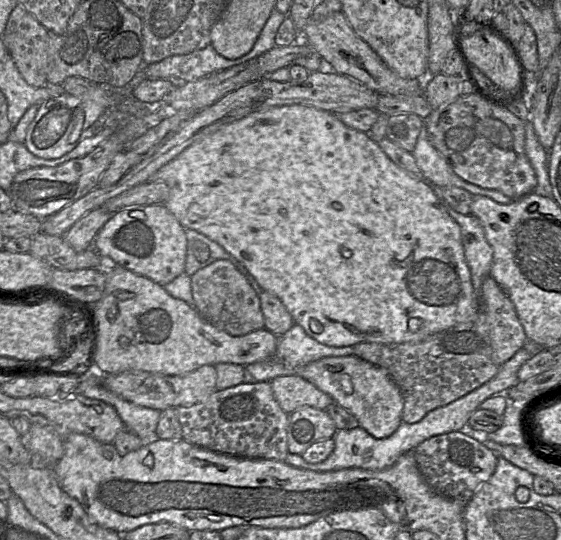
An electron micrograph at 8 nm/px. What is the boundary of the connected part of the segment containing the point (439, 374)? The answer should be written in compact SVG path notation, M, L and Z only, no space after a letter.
M480 303L479 311L471 318L432 334L421 341L399 344L362 342L352 345L352 347L354 355L385 369L399 387L404 401L402 421L407 423L418 422L433 409L445 406L477 389L492 379L500 369L500 366L492 360L488 325L481 312Z

